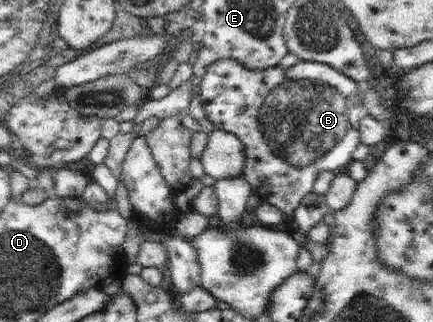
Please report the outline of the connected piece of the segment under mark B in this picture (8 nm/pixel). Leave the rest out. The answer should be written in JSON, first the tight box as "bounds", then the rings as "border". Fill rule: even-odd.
{"bounds":[200,57,368,231],"border":[[[230,57],[220,58],[206,66],[200,82],[200,101],[215,129],[238,136],[246,157],[243,179],[262,203],[280,209],[290,231],[294,229],[294,209],[307,193],[312,192],[320,173],[345,172],[353,162],[352,153],[360,145],[360,121],[368,115],[354,79],[326,63],[310,60],[299,60],[286,70],[278,64],[262,70],[250,70]]]}

